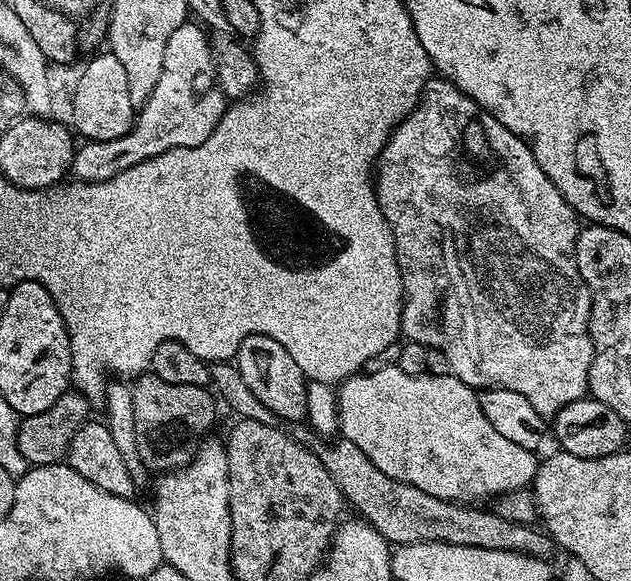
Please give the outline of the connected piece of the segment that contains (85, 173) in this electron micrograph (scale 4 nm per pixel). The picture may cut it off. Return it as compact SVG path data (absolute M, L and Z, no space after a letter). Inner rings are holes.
M186 19L171 35L167 51L163 51L159 83L155 83L155 91L151 91L147 103L140 106L133 128L119 139L86 140L81 143L85 145L78 144L73 154L72 176L78 181L106 181L155 155L179 147L195 147L215 131L226 108L227 98L217 82L213 48L209 45L206 30Z

